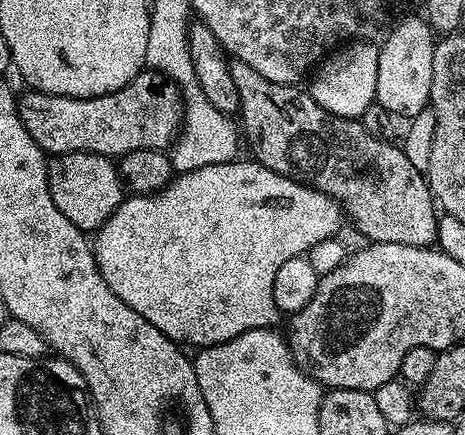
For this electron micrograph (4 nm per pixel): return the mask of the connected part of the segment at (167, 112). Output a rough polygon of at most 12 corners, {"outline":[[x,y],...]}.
{"outline":[[150,69],[108,95],[27,89],[29,137],[51,157],[122,157],[176,142],[179,85]]}

